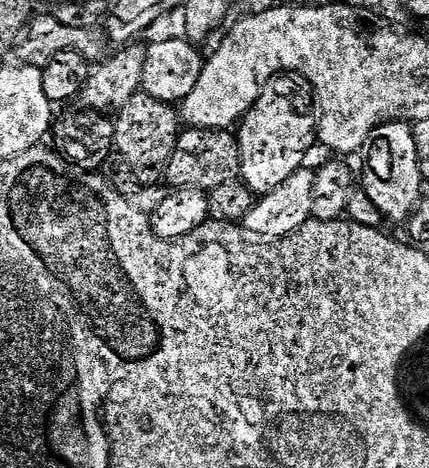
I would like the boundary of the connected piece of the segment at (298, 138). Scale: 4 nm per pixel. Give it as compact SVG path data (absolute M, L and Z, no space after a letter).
M287 72L265 82L254 105L238 126L240 178L254 195L263 196L303 167L304 157L318 142L318 118L314 113L312 86L300 74Z

